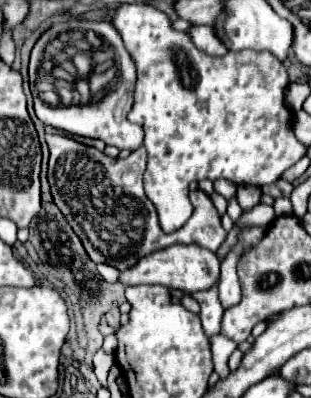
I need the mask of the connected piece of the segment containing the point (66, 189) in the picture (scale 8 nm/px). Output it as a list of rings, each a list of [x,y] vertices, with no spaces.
[[[46,134],[46,144],[50,148],[48,182],[54,204],[80,238],[92,262],[110,264],[124,272],[134,266],[138,258],[172,244],[198,244],[216,252],[226,240],[228,232],[220,226],[220,214],[202,190],[190,192],[190,202],[194,206],[190,220],[172,234],[162,232],[156,210],[142,192],[142,174],[146,170],[144,146],[134,150],[128,158],[118,160],[60,134]]]

